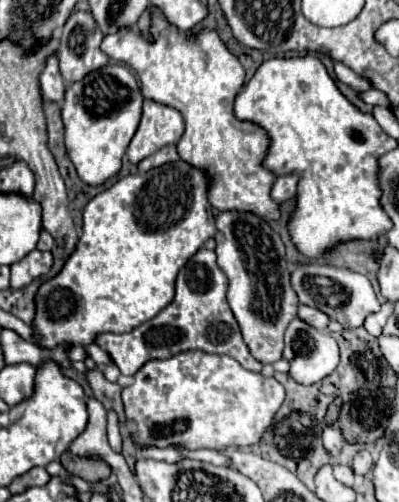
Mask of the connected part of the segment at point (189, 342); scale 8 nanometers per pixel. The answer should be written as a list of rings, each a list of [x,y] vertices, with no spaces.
[[[202,247],[180,269],[176,279],[176,297],[168,307],[164,307],[154,319],[142,323],[130,333],[122,333],[122,335],[102,333],[98,335],[96,343],[112,357],[112,361],[122,371],[122,375],[134,375],[144,363],[152,359],[168,359],[176,353],[190,351],[190,349],[230,355],[244,369],[260,373],[262,363],[250,357],[250,351],[242,341],[240,327],[234,319],[234,313],[226,301],[226,291],[228,291],[228,281],[216,263],[216,253]]]

